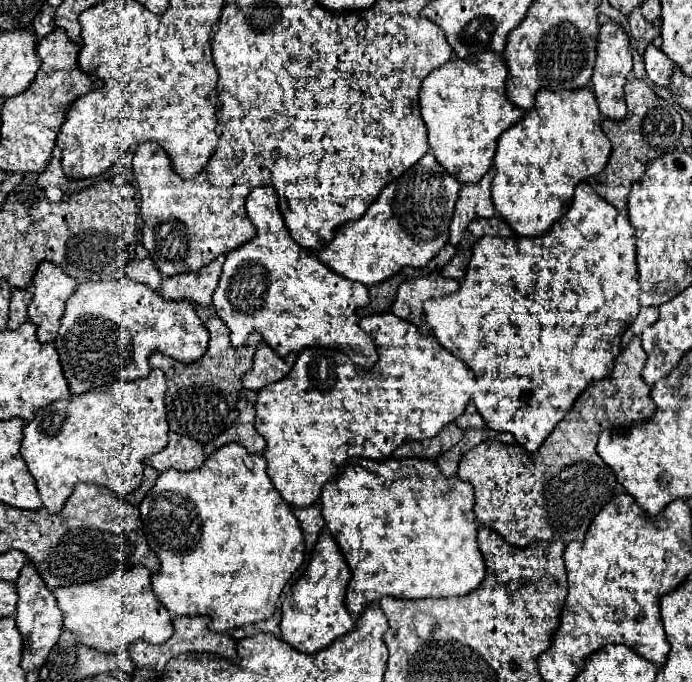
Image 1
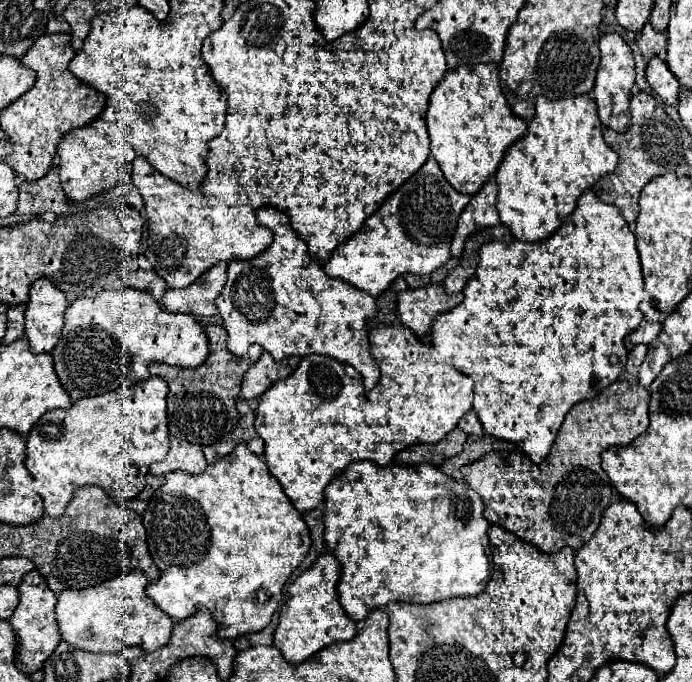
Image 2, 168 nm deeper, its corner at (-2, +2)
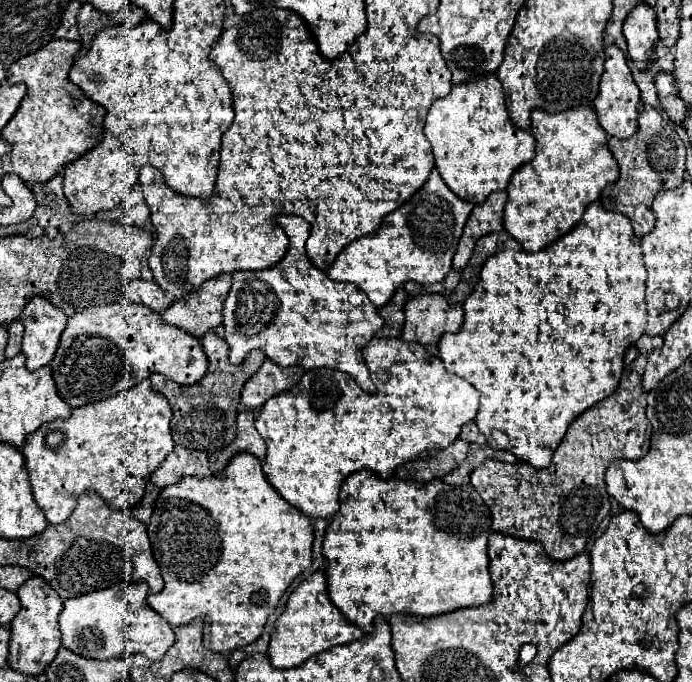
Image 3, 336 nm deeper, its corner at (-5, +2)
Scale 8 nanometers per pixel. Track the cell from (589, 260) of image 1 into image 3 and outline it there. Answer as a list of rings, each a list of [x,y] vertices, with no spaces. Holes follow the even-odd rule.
[[[600,203],[588,205],[580,223],[568,235],[560,237],[554,245],[546,247],[540,253],[500,251],[500,253],[488,257],[488,261],[482,267],[478,285],[474,287],[474,291],[464,301],[464,311],[466,311],[464,327],[458,333],[444,335],[444,339],[440,339],[440,343],[438,343],[440,359],[442,359],[444,367],[450,373],[466,379],[470,385],[474,385],[480,391],[480,409],[476,411],[474,422],[478,425],[478,429],[484,433],[484,437],[488,439],[488,445],[494,449],[510,451],[518,459],[530,463],[536,469],[548,467],[550,459],[552,459],[556,447],[560,445],[562,437],[566,435],[566,429],[570,427],[570,423],[580,413],[584,413],[586,409],[590,409],[592,405],[596,405],[598,401],[606,399],[608,395],[612,395],[616,391],[622,369],[624,369],[624,361],[622,361],[624,351],[628,347],[632,347],[640,339],[640,335],[644,333],[644,323],[646,323],[646,315],[648,315],[644,297],[646,297],[646,267],[644,267],[644,259],[642,259],[640,239],[634,235],[632,223],[626,215],[606,211]]]

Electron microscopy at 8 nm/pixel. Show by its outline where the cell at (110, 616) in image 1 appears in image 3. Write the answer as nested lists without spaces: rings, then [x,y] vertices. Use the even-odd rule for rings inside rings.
[[[138,581],[66,599],[58,617],[62,645],[86,659],[116,659],[130,653],[142,653],[150,661],[160,661],[174,645],[174,629],[148,607],[146,595],[148,585]]]

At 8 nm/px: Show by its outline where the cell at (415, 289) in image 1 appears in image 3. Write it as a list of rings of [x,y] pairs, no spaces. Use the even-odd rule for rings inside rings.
[[[418,295],[408,299],[406,323],[402,329],[402,339],[416,341],[430,355],[438,355],[438,341],[444,333],[458,333],[464,321],[464,309],[460,303],[452,305],[442,295]]]

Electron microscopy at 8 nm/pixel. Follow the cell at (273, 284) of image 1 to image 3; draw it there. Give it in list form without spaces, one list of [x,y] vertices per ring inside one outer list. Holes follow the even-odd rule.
[[[280,215],[278,225],[290,239],[284,259],[264,271],[232,273],[232,289],[224,303],[224,339],[230,347],[230,363],[240,365],[246,353],[262,349],[280,367],[302,365],[306,371],[318,367],[338,369],[350,373],[366,393],[374,391],[362,349],[384,325],[384,319],[368,297],[360,305],[350,303],[348,297],[358,291],[352,283],[334,283],[312,265],[304,247],[310,225],[302,217]]]

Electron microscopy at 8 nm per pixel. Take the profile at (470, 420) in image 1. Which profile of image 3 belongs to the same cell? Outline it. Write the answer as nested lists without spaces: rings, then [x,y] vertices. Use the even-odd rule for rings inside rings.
[[[470,421],[468,425],[464,425],[464,427],[462,427],[460,439],[462,439],[462,441],[466,441],[466,443],[478,443],[478,445],[484,445],[484,443],[486,443],[486,439],[482,437],[482,433],[480,433],[480,429],[476,427],[476,423],[474,423],[474,421]]]

